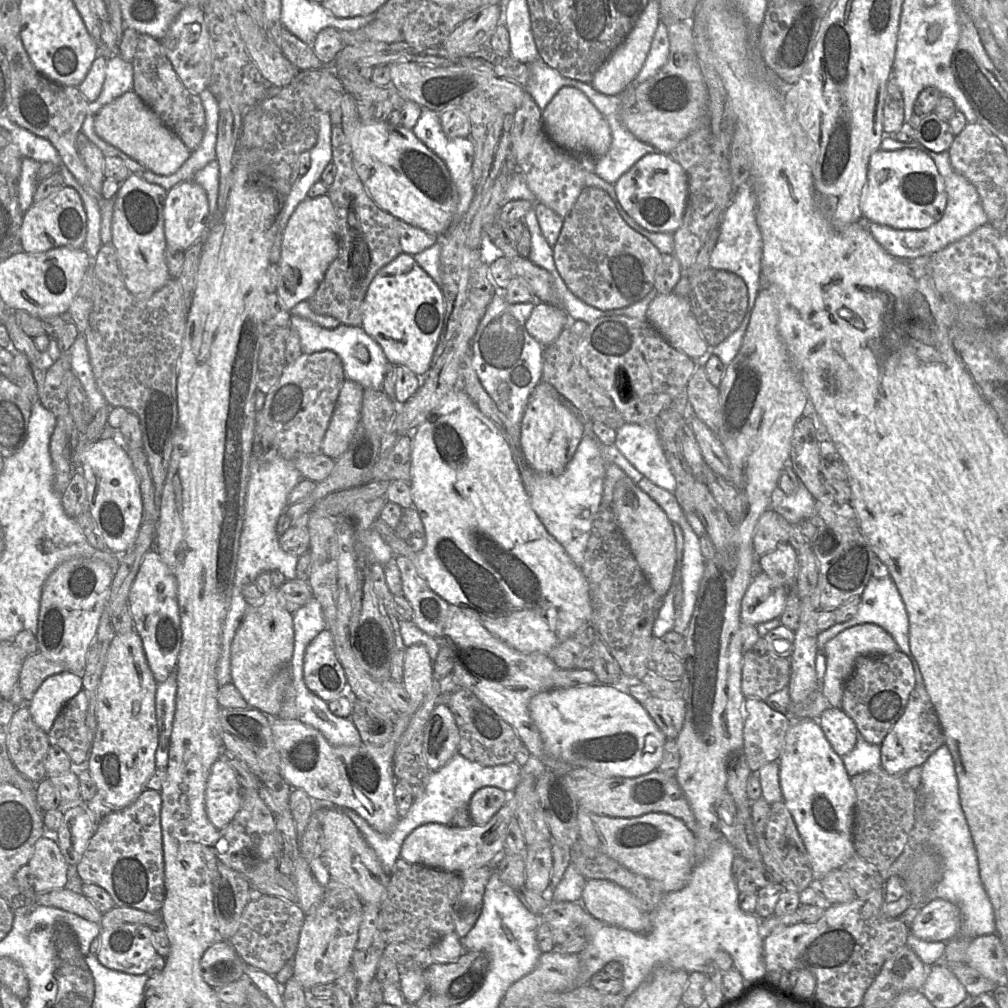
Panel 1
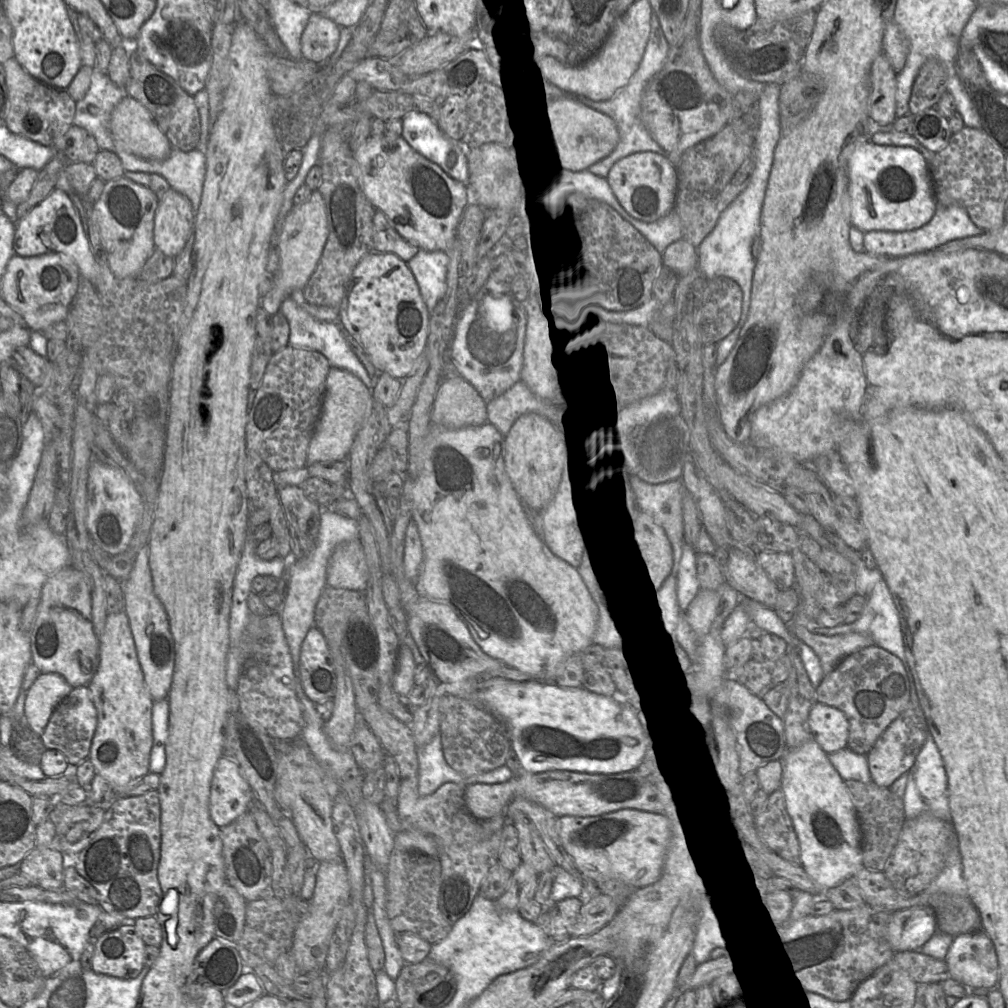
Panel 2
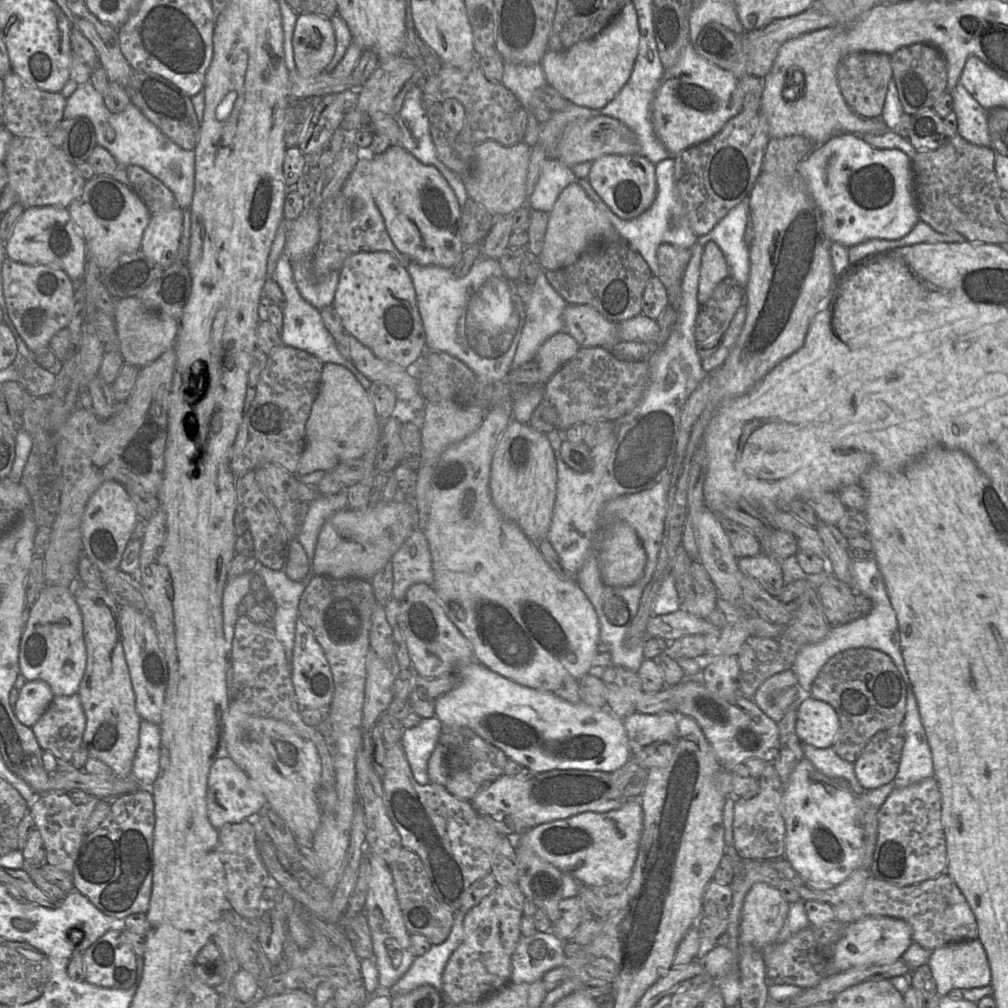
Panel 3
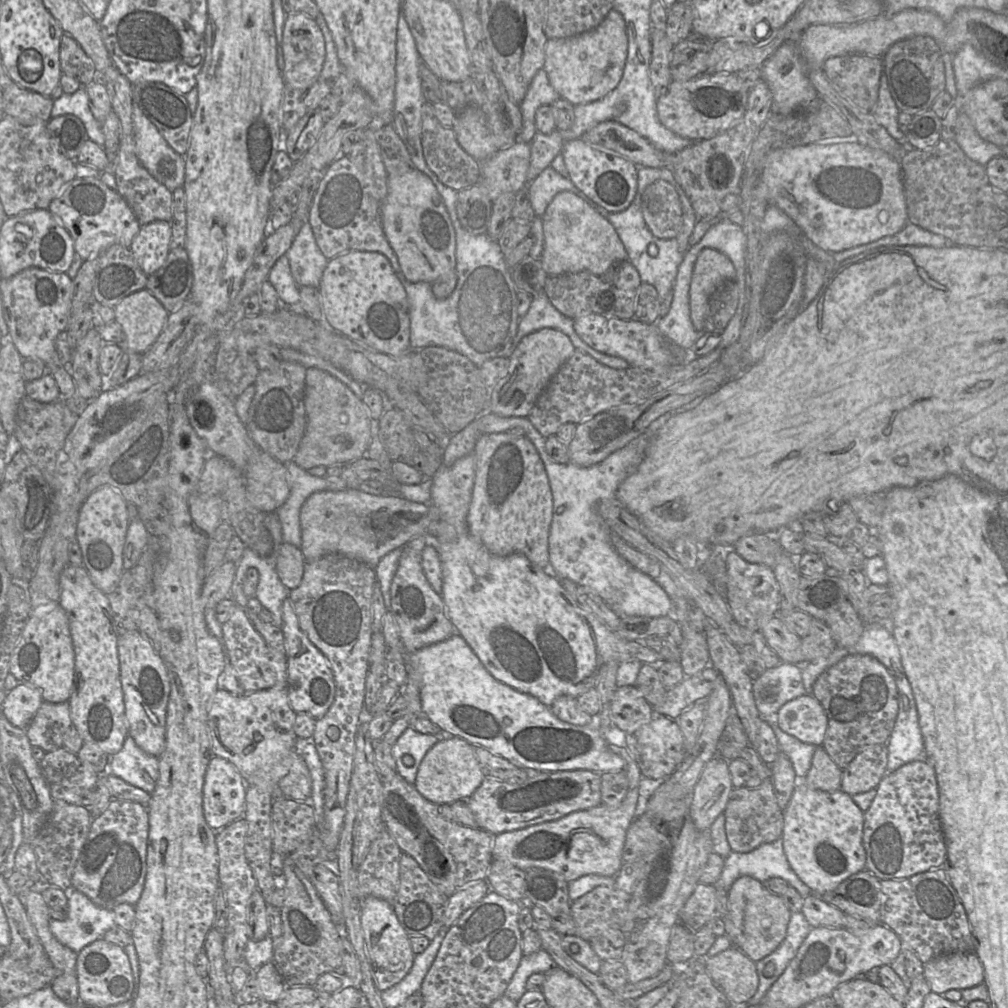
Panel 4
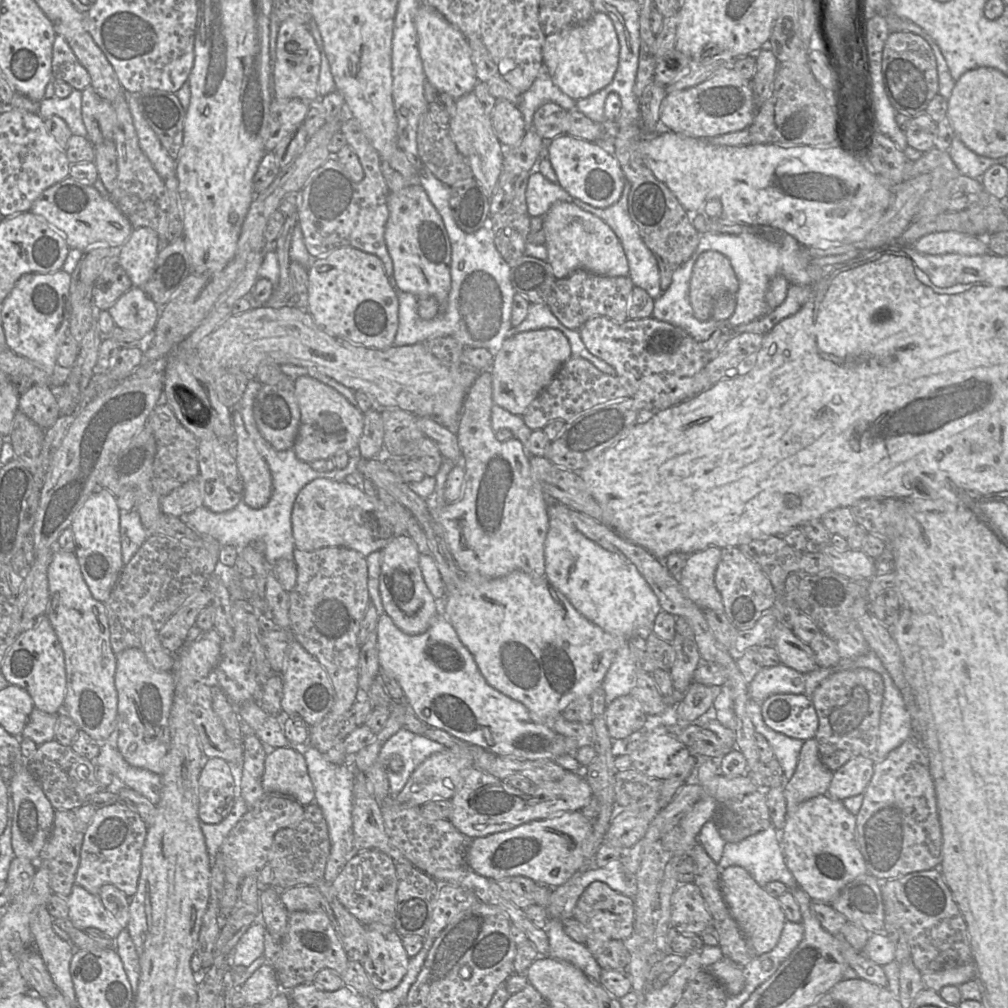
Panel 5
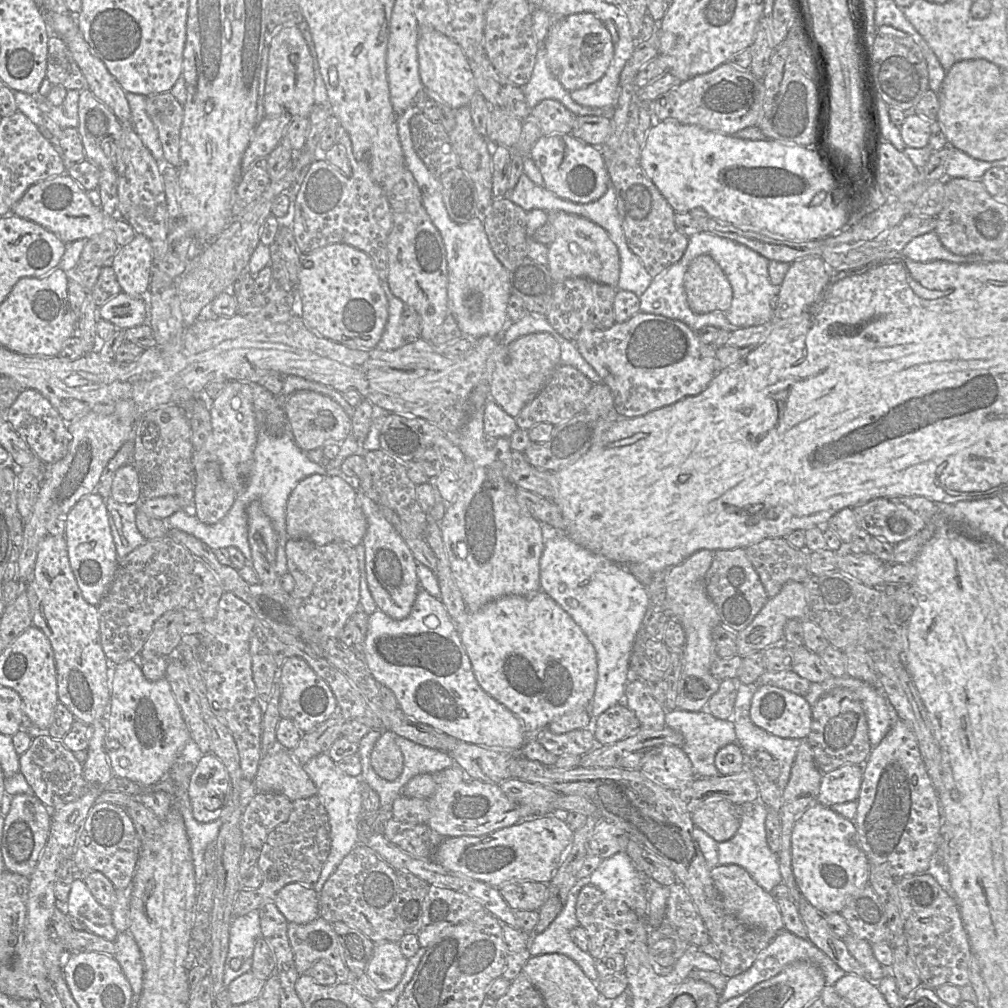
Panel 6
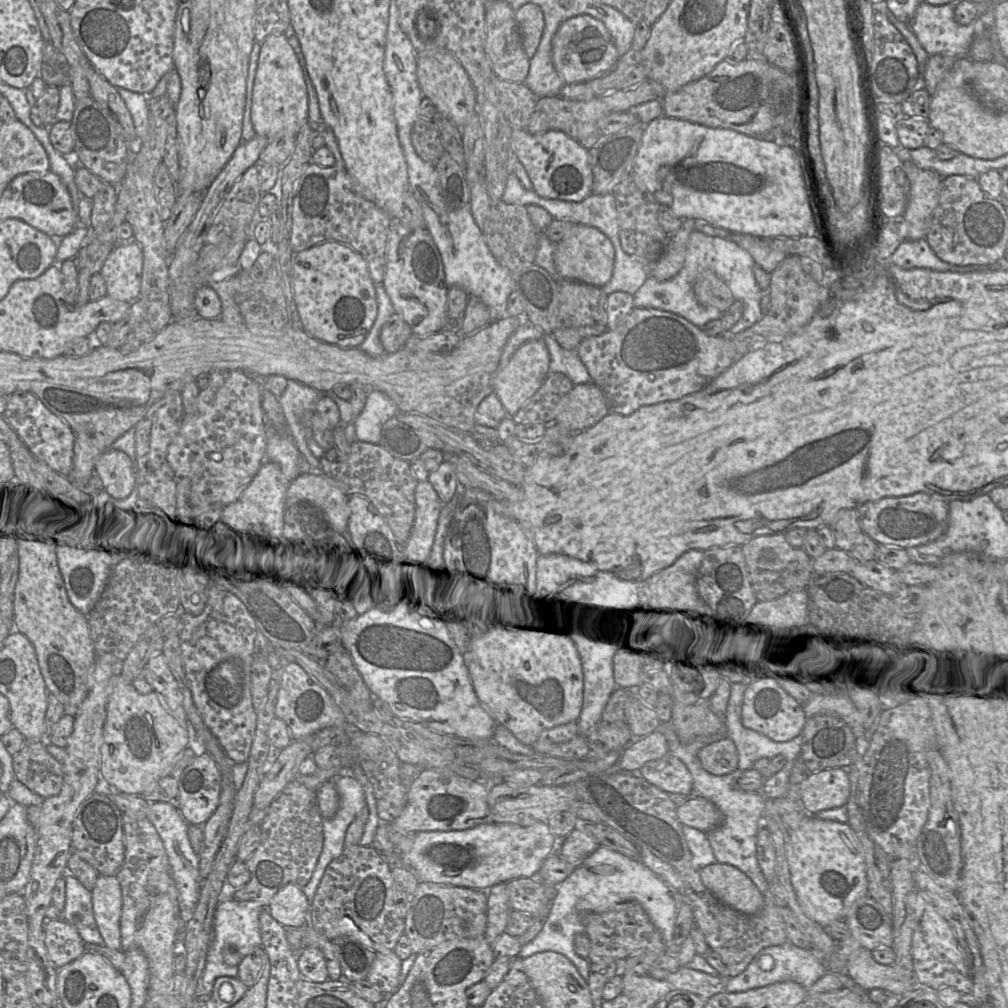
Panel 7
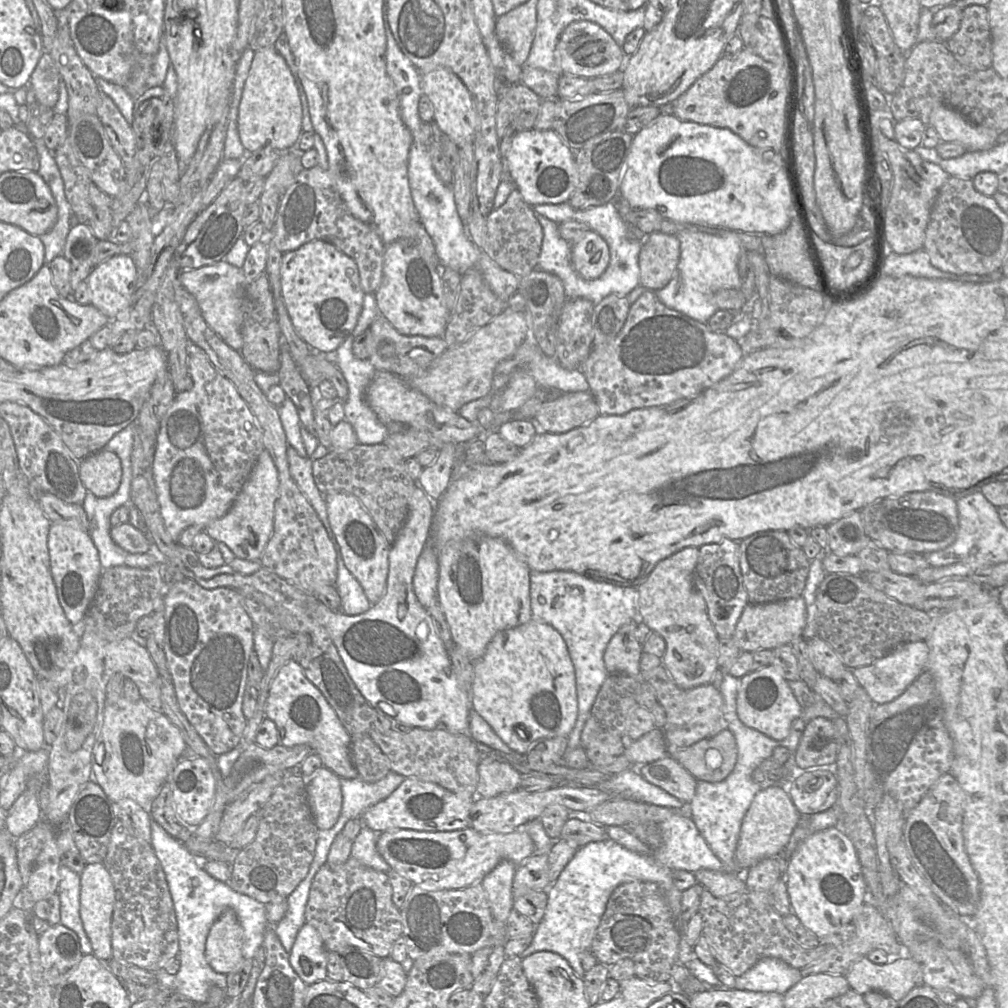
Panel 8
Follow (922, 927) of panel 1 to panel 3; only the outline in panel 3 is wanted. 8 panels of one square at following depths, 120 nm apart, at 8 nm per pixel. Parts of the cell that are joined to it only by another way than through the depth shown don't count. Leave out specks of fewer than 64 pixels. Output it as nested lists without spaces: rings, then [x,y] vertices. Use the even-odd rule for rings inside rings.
[[[867,916],[846,926],[844,935],[832,947],[828,960],[829,973],[837,973],[861,966],[893,963],[902,958],[912,943],[911,927],[904,920]]]

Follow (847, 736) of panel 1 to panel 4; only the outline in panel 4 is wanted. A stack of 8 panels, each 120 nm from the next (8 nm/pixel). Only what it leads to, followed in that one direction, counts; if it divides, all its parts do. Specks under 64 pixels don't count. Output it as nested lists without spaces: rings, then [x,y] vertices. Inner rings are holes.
[[[805,694],[785,703],[777,712],[777,726],[801,742],[822,746],[828,718],[821,703]]]

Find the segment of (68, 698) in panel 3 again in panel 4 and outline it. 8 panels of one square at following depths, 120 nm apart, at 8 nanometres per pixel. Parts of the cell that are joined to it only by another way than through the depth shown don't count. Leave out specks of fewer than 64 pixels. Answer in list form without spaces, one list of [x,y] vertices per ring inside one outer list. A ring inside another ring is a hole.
[[[43,701],[27,726],[26,734],[32,746],[48,752],[63,746],[64,735],[71,726],[68,701]]]

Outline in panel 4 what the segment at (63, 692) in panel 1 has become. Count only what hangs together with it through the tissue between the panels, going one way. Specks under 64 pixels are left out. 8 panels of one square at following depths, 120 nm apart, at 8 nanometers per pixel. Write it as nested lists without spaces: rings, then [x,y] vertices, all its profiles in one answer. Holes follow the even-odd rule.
[[[21,683],[6,693],[1,710],[11,724],[26,729],[42,702],[38,688]]]

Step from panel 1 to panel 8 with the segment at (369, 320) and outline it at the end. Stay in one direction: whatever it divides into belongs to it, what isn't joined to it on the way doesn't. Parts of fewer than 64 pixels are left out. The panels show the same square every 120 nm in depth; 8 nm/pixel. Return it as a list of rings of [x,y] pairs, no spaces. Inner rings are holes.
[[[313,240],[303,244],[296,250],[284,253],[281,261],[280,273],[283,301],[298,336],[309,346],[310,349],[312,349],[312,351],[335,351],[347,339],[347,337],[352,334],[363,306],[365,293],[360,286],[359,271],[355,261],[338,250],[333,244],[325,240]]]

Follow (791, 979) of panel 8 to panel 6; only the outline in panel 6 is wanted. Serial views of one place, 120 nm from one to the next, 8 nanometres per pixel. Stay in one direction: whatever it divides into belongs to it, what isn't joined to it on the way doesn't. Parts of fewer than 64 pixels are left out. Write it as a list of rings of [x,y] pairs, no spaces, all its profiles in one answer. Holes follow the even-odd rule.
[[[782,930],[763,950],[761,950],[749,969],[737,976],[728,978],[725,988],[720,993],[719,1004],[744,994],[755,985],[776,976],[784,968],[798,961],[809,962],[819,968],[828,986],[833,986],[837,980],[846,975],[844,970],[813,945],[807,938],[800,938],[787,930]]]

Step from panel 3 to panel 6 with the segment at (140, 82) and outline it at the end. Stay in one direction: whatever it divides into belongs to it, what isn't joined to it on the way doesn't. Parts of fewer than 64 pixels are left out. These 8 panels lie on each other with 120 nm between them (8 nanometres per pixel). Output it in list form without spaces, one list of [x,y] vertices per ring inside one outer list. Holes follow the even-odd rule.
[[[170,92],[160,93],[146,97],[146,113],[157,130],[164,162],[178,168],[183,106]]]

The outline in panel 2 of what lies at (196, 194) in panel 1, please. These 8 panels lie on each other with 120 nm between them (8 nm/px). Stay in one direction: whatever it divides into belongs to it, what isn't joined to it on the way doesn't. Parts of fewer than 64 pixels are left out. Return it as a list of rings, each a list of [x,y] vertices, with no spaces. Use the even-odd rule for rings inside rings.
[[[170,188],[158,200],[154,215],[153,239],[155,248],[163,254],[176,257],[185,247],[194,230],[196,212],[190,200]]]

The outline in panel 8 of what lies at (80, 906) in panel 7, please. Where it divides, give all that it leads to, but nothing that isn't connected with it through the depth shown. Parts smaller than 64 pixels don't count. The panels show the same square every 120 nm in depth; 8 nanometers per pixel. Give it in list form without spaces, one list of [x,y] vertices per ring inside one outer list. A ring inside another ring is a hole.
[[[63,864],[59,868],[57,893],[60,898],[60,924],[77,934],[83,954],[91,954],[92,946],[80,918],[80,875]]]

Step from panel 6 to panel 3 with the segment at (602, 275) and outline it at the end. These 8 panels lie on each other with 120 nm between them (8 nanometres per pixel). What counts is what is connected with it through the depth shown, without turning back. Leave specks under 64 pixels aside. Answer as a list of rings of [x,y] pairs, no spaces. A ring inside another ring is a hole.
[[[571,183],[559,194],[549,212],[547,230],[539,260],[542,270],[555,270],[574,263],[590,246],[599,241],[620,237],[606,217],[583,188]]]

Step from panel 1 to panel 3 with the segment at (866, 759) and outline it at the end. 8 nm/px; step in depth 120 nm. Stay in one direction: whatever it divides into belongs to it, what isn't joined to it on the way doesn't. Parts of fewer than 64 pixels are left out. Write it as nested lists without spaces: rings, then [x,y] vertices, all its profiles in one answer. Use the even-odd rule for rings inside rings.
[[[802,743],[804,757],[807,758],[818,771],[832,780],[844,778],[850,783],[851,790],[855,794],[865,794],[864,789],[856,778],[854,763],[839,757],[835,751],[829,748],[817,748],[810,744]]]

